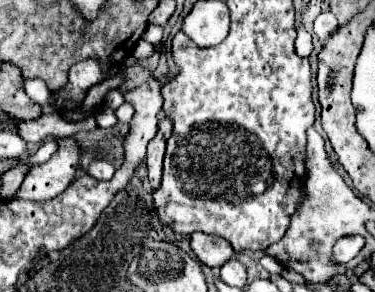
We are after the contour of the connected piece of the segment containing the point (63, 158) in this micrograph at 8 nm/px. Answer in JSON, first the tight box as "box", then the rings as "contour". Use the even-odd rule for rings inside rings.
{"box":[16,138,82,200],"contour":[[[60,138],[56,144],[58,150],[52,154],[52,158],[26,174],[22,188],[16,194],[18,198],[50,200],[62,194],[62,190],[74,180],[82,158],[82,148],[76,138]]]}

